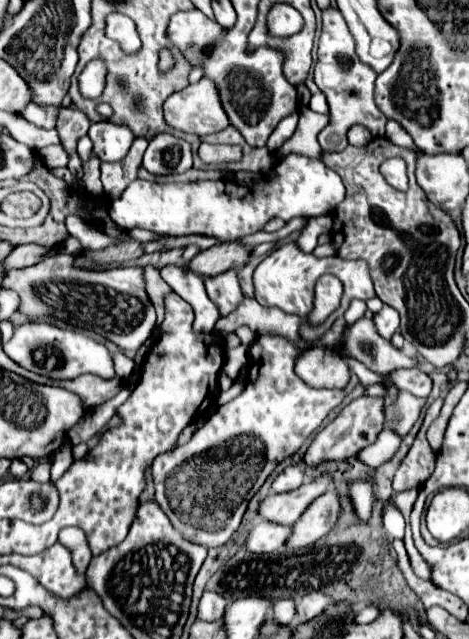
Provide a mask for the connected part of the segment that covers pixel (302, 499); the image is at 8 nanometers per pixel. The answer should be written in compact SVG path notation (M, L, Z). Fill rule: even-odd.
M320 476L310 484L302 484L300 488L286 492L286 494L268 494L260 506L258 506L258 516L276 524L294 524L302 512L308 508L312 500L316 500L322 492L330 488L330 478Z

